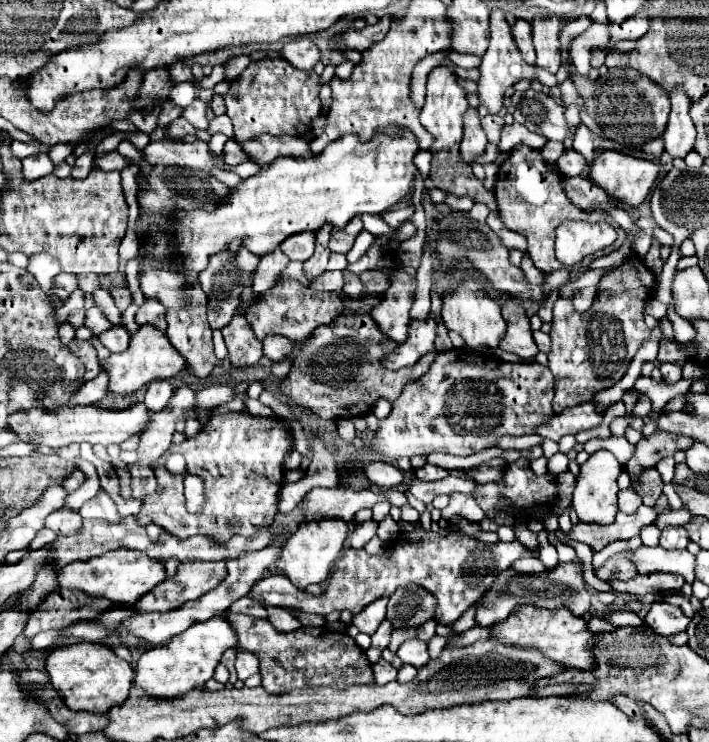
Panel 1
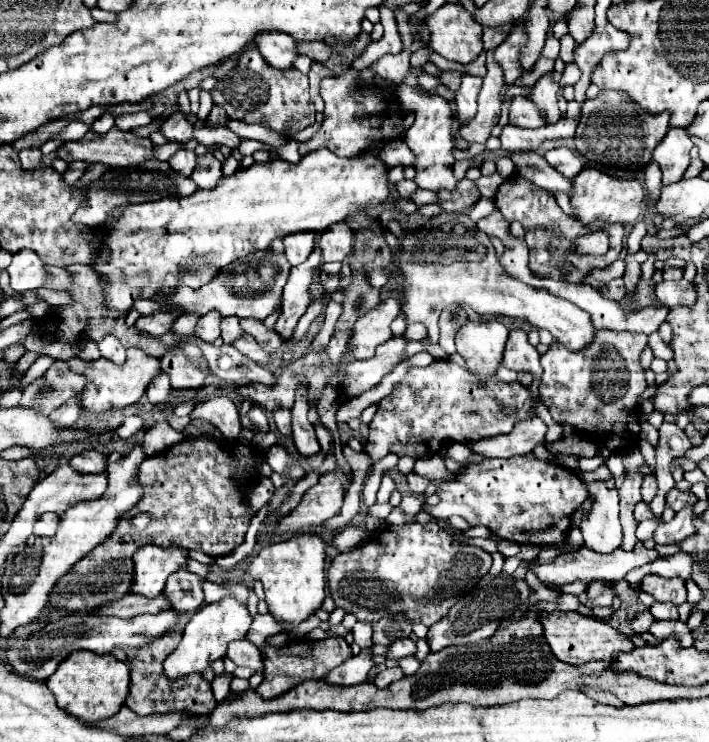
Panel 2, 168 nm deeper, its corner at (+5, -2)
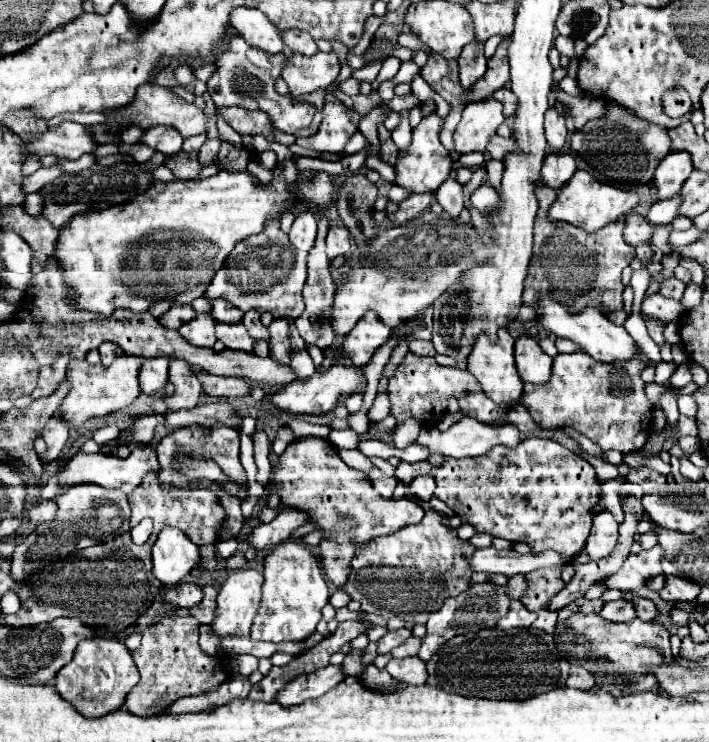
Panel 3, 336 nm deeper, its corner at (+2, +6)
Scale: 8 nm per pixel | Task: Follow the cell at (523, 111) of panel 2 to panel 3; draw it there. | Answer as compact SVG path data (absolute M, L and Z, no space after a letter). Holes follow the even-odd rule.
M498 89L496 93L494 93L494 97L504 105L504 117L506 119L514 119L514 115L516 115L516 95L510 91L510 89Z

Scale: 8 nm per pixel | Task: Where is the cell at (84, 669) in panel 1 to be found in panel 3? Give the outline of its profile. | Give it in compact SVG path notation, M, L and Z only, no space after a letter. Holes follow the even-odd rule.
M98 637L78 643L74 659L58 671L54 687L58 689L62 699L72 703L84 717L102 717L122 707L128 691L138 683L138 679L138 669L126 645L116 637Z

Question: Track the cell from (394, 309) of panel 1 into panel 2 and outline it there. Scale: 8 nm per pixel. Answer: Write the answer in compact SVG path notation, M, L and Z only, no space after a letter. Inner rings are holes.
M389 297L377 307L361 315L353 327L353 337L349 341L355 359L369 359L375 349L391 339L391 323L399 315L399 301Z

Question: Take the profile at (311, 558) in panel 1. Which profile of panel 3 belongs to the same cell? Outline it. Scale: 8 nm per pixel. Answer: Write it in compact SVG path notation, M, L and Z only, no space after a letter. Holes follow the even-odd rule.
M288 539L276 545L264 559L264 585L260 611L252 623L252 641L298 641L316 631L316 623L322 617L322 607L328 603L328 585L320 557L316 557L308 545L300 539Z

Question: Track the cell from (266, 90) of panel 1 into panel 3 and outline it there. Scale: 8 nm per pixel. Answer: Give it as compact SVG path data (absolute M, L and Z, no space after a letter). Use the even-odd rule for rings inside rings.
M232 39L228 49L224 53L220 53L216 57L216 73L210 77L208 81L208 93L212 97L212 101L216 103L218 109L224 109L224 107L242 107L246 111L264 111L268 113L268 117L272 119L272 125L278 129L278 131L284 131L284 133L296 133L298 129L304 129L312 123L312 117L314 117L314 111L316 107L308 101L300 101L298 97L286 93L286 95L280 95L276 91L276 81L282 77L282 69L284 69L284 63L286 63L286 57L284 55L266 55L264 51L260 51L258 47L252 47L248 45L244 39Z

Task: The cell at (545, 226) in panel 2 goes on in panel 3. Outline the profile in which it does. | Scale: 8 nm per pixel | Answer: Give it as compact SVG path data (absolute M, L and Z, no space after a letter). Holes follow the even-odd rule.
M540 201L534 223L534 255L528 265L522 301L534 307L538 295L550 295L574 311L598 307L598 303L602 303L608 311L622 309L624 285L620 275L634 257L634 247L624 241L624 221L614 221L596 233L586 233L566 221L550 221L550 207L552 201Z

